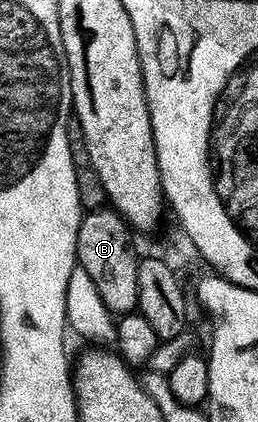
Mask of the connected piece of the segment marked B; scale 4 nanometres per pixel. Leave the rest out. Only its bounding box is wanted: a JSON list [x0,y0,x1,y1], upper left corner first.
[76,208,138,316]

